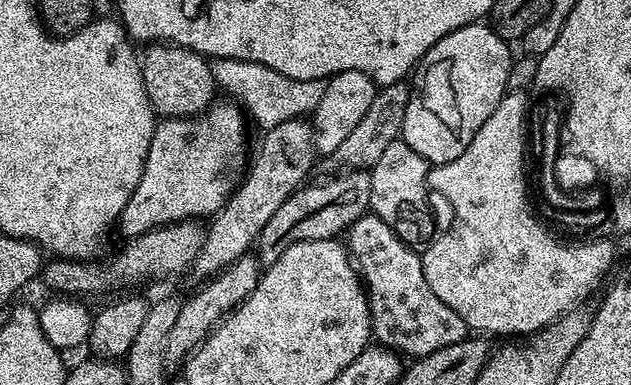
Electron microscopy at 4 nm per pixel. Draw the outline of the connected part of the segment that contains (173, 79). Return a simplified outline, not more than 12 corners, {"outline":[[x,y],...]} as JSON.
{"outline":[[153,42],[140,57],[149,105],[161,118],[214,103],[209,60]]}

